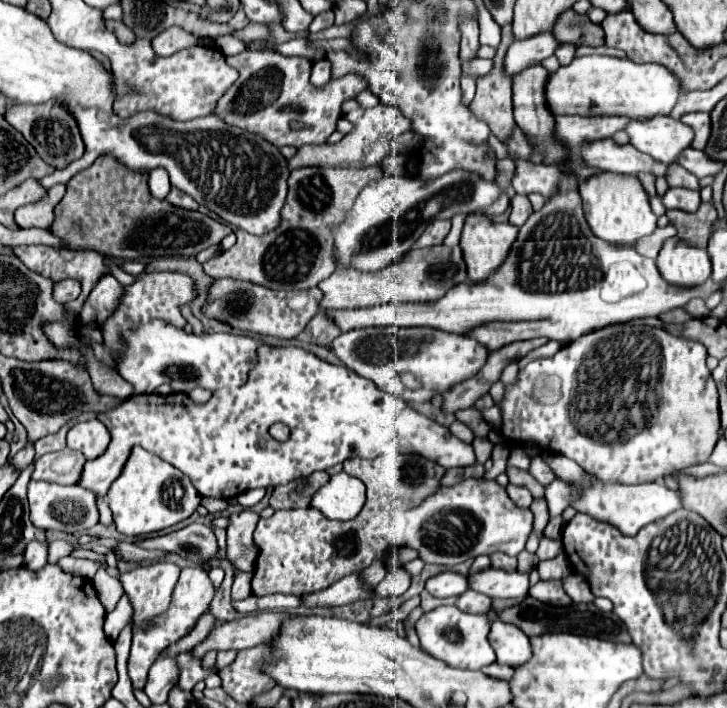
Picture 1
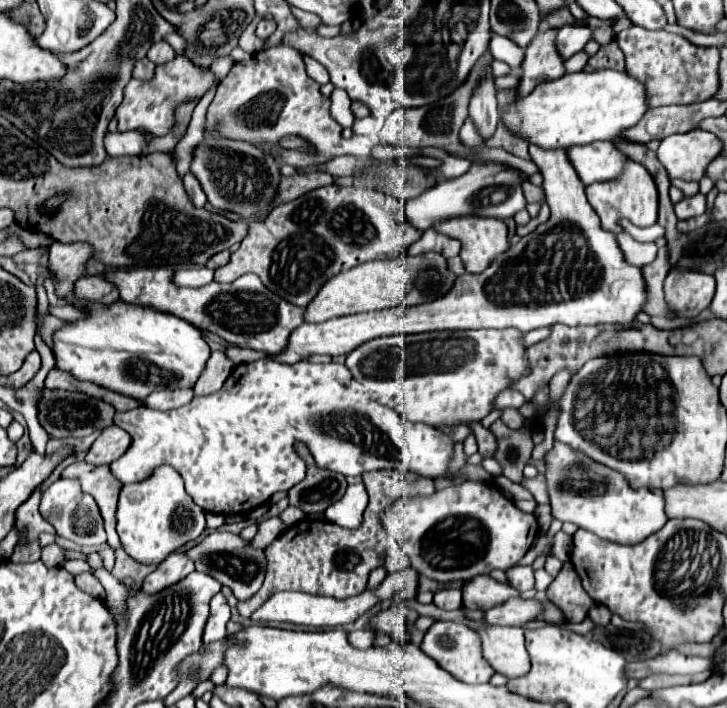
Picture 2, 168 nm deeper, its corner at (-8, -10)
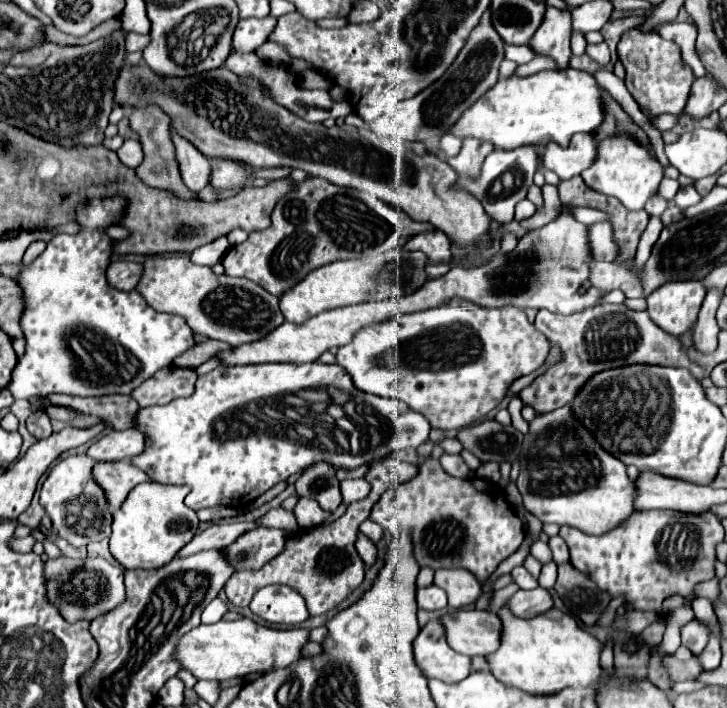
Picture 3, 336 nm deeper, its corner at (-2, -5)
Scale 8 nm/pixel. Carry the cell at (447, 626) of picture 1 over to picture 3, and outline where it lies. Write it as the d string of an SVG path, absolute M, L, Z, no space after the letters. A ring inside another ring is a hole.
M430 621L422 627L414 641L414 661L426 679L440 679L448 685L460 683L472 671L470 657L448 649L444 627L438 621Z

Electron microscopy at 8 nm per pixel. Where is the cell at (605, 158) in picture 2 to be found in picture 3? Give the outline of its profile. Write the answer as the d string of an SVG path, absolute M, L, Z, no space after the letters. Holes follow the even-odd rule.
M576 133L568 147L548 143L544 151L546 169L554 171L562 181L580 175L596 159L596 141L592 133Z

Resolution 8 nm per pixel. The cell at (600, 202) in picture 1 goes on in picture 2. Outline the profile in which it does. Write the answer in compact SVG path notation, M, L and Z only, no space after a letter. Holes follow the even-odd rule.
M630 162L630 166L626 166L626 174L622 174L622 178L618 178L618 182L590 184L586 188L586 196L588 196L588 202L592 204L592 208L596 210L596 214L600 216L602 228L612 232L612 234L624 232L622 226L620 226L622 218L630 220L638 228L648 228L658 220L658 190L656 190L656 184L650 178L650 174L646 174L646 168L636 164L636 162Z

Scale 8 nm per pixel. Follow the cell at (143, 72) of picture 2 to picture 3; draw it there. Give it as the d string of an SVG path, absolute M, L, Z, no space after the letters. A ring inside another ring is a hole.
M148 109L148 113L132 111L130 113L130 127L140 135L140 141L142 141L142 147L144 147L144 161L136 167L136 177L142 179L144 183L148 183L148 187L178 193L178 197L184 199L184 201L198 199L198 193L192 193L182 183L174 143L170 139L170 131L168 131L168 117L164 117L164 113L160 113L160 109Z

